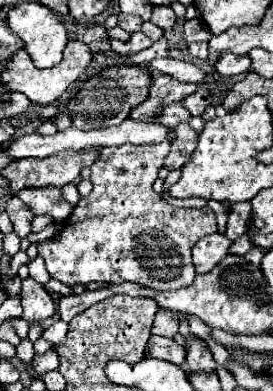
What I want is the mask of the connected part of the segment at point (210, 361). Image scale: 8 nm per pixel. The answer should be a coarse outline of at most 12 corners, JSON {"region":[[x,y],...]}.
{"region":[[201,339],[187,341],[187,369],[213,371],[215,359]]}

